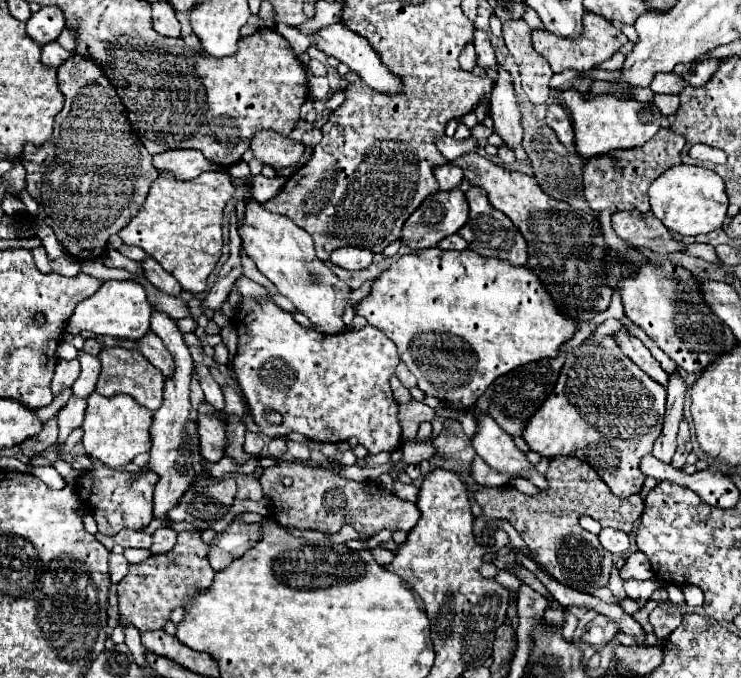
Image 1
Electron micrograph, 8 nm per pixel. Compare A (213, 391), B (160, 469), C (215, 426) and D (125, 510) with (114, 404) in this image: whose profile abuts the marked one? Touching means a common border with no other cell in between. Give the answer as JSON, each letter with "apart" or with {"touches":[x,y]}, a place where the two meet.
{"A":"apart","B":{"touches":[149,433]},"C":"apart","D":{"touches":[107,465]}}

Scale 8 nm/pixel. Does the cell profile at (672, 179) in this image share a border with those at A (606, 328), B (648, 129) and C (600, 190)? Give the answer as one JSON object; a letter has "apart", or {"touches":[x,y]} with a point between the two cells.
{"A":"apart","B":"apart","C":{"touches":[654,180]}}

